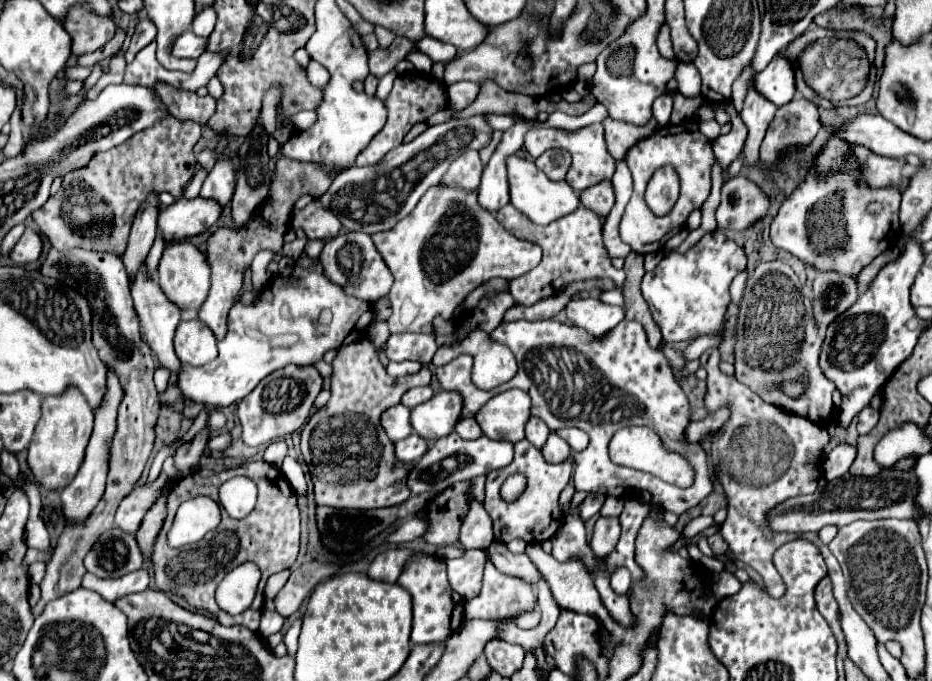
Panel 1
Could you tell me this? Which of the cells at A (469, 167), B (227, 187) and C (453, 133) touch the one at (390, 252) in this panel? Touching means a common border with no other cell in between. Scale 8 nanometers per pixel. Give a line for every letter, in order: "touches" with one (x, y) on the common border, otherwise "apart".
A: touches (458, 188)
B: apart
C: touches (409, 213)

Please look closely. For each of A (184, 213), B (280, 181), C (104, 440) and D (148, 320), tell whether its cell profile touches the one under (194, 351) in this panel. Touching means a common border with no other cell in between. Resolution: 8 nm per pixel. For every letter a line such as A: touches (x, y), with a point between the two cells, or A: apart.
A: apart
B: touches (208, 327)
C: apart
D: touches (173, 344)

